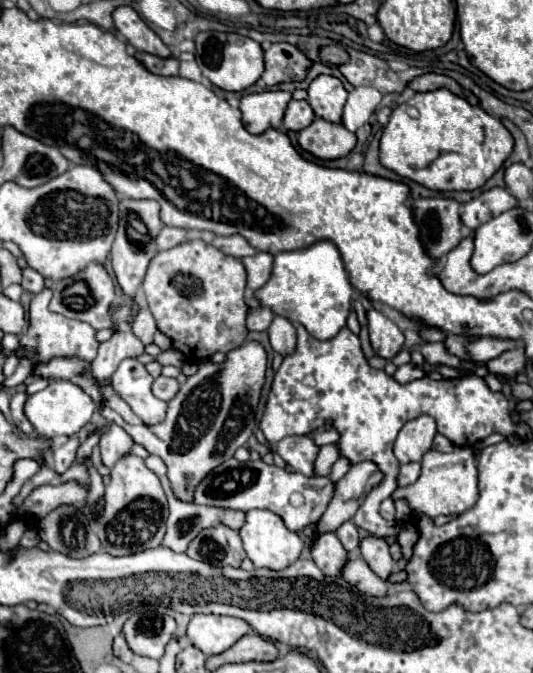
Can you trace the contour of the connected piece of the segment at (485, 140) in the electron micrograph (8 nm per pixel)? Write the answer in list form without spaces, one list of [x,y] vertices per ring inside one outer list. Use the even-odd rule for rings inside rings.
[[[436,89],[428,93],[416,93],[408,103],[392,109],[390,121],[380,139],[380,163],[400,177],[412,179],[428,189],[436,191],[472,191],[482,187],[508,159],[514,147],[514,139],[500,119],[488,115],[484,109],[470,105],[466,99],[450,93],[448,89]]]

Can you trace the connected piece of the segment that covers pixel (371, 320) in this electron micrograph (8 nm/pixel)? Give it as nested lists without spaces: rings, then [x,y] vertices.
[[[368,309],[366,319],[368,319],[370,343],[374,351],[384,359],[392,359],[404,345],[402,331],[384,313],[376,309]]]

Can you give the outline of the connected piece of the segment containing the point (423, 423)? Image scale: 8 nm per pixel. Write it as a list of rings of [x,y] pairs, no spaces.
[[[418,415],[416,419],[404,423],[394,443],[394,455],[400,461],[400,465],[420,461],[422,455],[430,451],[434,435],[436,435],[436,421],[430,415]]]

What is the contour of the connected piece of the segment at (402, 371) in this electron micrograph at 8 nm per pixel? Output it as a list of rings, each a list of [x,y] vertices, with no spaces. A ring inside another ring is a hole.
[[[406,363],[406,365],[400,365],[398,371],[394,373],[394,379],[398,383],[408,383],[408,381],[414,381],[414,379],[422,379],[426,377],[426,371],[422,365],[414,365],[414,363]]]

